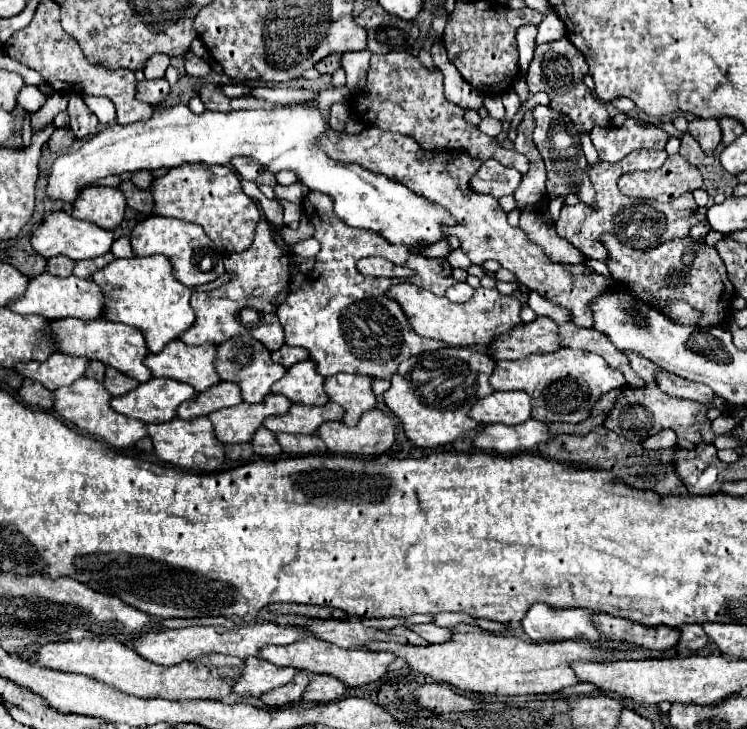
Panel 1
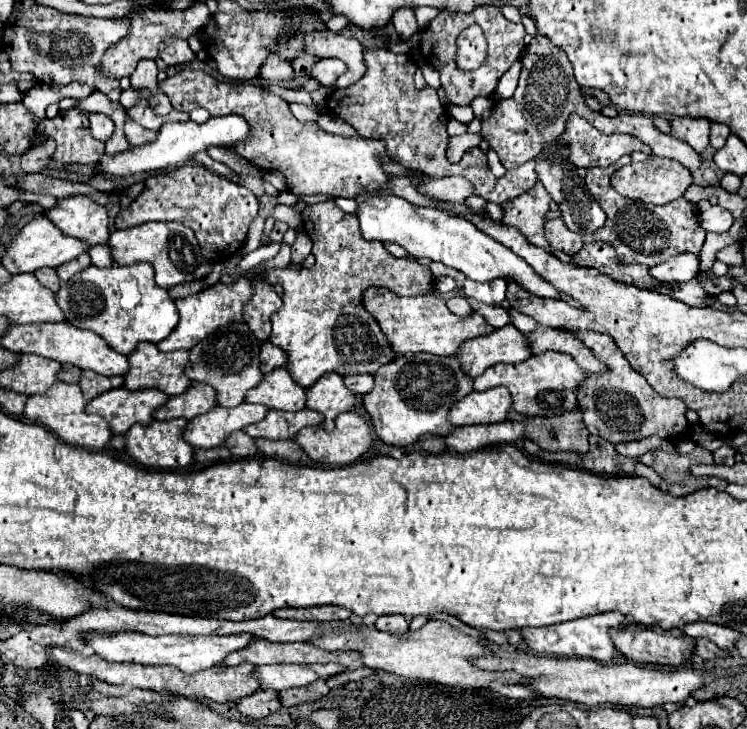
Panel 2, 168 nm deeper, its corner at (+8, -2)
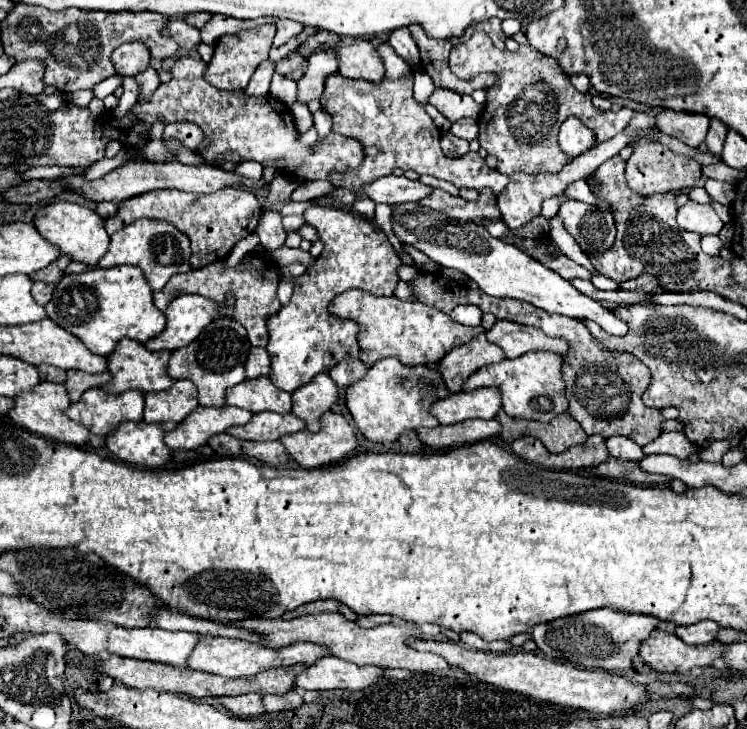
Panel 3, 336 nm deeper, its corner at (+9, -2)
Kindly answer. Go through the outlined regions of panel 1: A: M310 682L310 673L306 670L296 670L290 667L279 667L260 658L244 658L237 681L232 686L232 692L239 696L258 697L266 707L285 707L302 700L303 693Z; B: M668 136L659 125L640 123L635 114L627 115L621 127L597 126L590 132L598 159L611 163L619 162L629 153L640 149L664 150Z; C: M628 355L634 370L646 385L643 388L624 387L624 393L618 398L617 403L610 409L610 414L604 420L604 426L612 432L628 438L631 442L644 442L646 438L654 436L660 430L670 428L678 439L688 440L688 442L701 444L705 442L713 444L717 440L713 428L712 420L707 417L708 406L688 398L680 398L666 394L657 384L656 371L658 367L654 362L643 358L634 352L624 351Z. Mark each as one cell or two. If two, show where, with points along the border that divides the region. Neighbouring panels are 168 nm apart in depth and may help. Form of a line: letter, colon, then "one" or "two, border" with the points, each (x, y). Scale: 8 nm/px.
A: two, border (297, 670), (292, 678), (283, 685), (257, 696)
B: one
C: one

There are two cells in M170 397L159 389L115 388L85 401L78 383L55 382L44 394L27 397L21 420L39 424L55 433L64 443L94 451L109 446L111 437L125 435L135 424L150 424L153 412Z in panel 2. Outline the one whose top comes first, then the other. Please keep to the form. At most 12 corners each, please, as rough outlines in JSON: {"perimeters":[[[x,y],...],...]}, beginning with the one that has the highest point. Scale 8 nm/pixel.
{"perimeters":[[[78,383],[27,397],[21,420],[94,451],[114,436]],[[115,388],[88,400],[87,414],[113,435],[150,424],[170,397],[159,389]]]}

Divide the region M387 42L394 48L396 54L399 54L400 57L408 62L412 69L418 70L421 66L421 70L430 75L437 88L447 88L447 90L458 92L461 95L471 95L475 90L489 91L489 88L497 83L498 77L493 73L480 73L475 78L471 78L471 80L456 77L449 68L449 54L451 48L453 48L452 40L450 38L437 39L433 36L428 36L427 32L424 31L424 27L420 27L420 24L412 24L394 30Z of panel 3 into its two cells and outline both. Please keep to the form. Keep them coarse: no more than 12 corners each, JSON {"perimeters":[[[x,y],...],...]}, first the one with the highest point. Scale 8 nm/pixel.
{"perimeters":[[[420,24],[407,27],[420,52],[421,70],[437,88],[461,95],[489,91],[493,73],[471,80],[449,68],[452,40],[428,36]],[[408,27],[394,30],[387,42],[412,69],[420,52]]]}

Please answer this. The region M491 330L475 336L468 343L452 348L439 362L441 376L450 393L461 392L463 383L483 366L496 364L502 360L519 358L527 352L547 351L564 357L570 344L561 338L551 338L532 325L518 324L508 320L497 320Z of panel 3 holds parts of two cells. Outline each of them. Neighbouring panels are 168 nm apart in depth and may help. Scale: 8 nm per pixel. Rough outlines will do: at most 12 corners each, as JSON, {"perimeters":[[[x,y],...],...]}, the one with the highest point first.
{"perimeters":[[[497,320],[485,332],[507,359],[547,351],[564,357],[570,344],[532,325]],[[485,333],[439,362],[450,393],[483,366],[507,360]]]}

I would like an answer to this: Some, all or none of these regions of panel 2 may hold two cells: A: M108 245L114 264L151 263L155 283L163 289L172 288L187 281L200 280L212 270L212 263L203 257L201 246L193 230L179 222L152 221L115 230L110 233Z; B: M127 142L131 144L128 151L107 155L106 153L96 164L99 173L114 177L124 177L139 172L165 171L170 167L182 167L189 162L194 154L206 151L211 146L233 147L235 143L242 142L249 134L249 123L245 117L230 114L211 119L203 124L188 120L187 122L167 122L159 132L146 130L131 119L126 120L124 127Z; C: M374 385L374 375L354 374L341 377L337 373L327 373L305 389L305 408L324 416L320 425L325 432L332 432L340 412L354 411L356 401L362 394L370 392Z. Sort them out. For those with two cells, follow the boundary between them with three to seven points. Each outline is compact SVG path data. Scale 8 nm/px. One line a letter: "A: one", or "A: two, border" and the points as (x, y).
A: one
B: two, border (158, 132), (157, 137), (153, 141), (131, 147)
C: two, border (343, 377), (344, 385), (360, 396)

